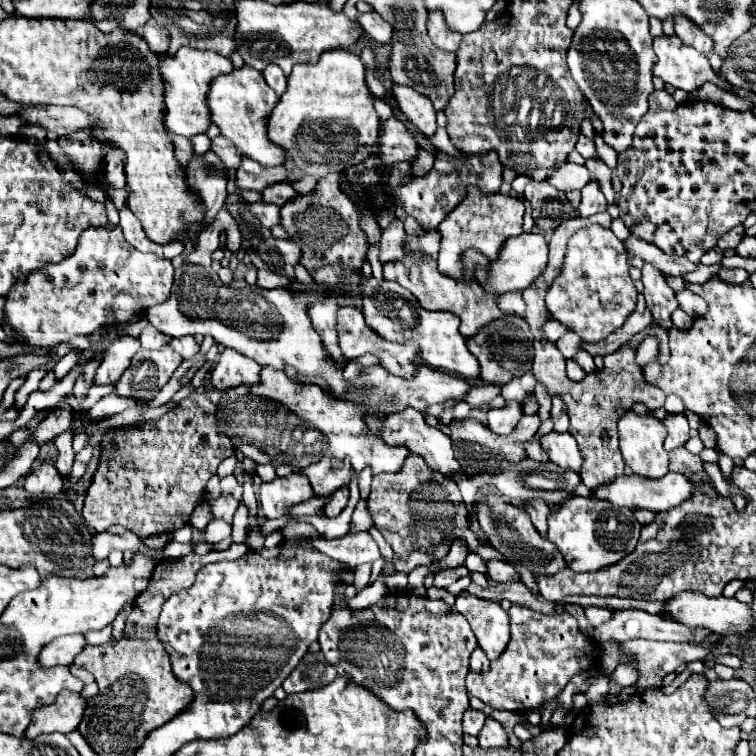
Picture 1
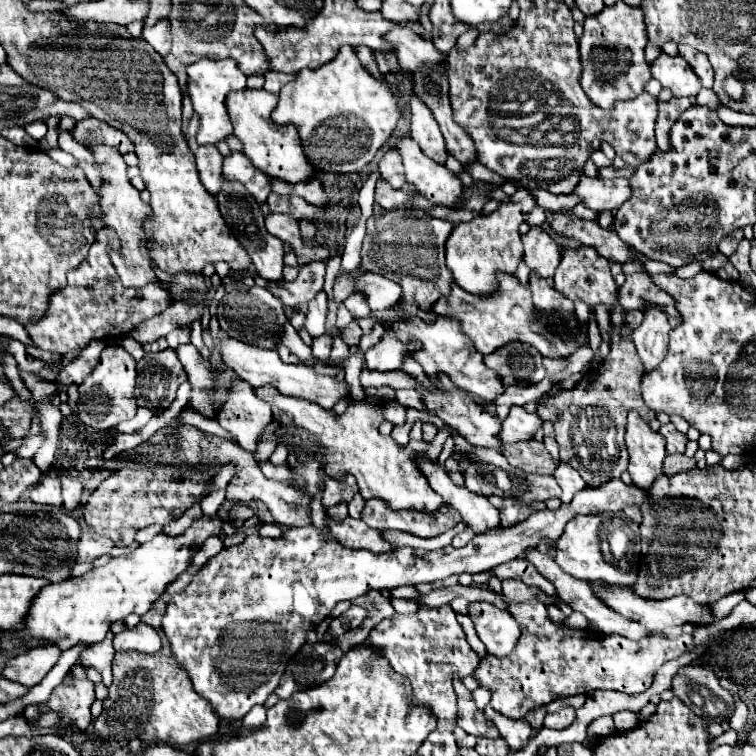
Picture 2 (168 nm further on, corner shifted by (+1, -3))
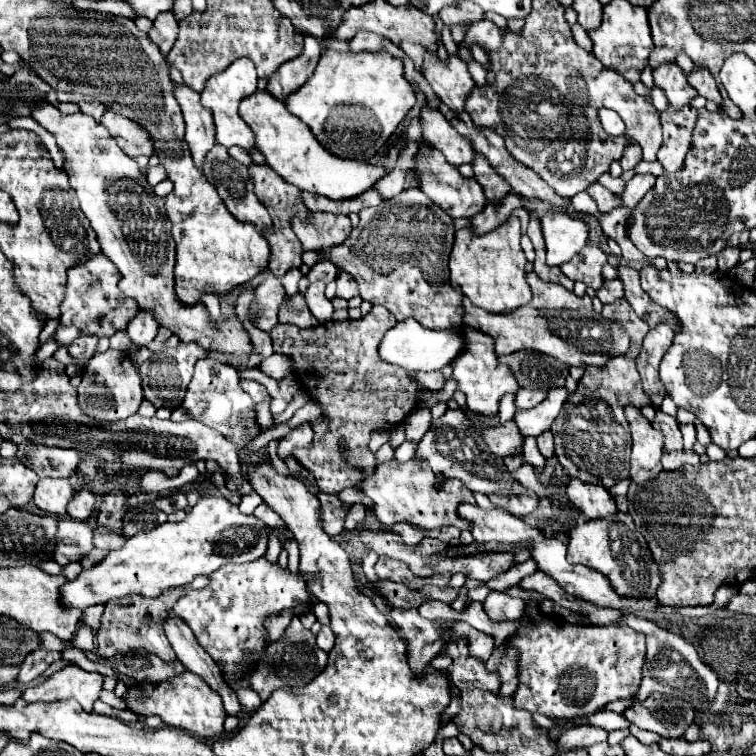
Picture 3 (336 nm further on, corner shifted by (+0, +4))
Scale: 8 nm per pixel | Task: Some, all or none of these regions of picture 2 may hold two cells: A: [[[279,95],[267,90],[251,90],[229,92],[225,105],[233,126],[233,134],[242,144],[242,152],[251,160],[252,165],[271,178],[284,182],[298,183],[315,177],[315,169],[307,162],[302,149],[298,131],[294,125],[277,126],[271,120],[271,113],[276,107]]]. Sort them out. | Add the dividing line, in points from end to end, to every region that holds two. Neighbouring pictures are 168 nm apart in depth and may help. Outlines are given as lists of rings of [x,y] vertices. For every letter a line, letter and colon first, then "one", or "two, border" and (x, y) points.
A: one

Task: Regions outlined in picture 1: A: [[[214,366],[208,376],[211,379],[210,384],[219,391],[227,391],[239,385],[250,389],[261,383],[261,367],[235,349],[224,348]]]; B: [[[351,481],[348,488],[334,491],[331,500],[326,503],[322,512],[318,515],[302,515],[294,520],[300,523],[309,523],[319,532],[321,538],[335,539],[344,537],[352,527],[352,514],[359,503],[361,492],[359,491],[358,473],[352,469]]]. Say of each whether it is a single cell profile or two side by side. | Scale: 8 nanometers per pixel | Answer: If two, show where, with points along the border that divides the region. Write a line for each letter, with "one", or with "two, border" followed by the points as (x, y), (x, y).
A: one
B: two, border (348, 488), (348, 500), (340, 512), (333, 517), (320, 513)

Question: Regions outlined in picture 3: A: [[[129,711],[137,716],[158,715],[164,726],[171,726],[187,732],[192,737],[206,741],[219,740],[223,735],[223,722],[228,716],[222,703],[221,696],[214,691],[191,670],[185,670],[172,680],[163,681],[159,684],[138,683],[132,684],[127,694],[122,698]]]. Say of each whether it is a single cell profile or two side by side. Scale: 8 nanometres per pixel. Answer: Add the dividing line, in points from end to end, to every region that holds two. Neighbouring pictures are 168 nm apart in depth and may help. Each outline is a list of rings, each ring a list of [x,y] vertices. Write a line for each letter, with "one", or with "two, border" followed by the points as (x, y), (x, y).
A: one

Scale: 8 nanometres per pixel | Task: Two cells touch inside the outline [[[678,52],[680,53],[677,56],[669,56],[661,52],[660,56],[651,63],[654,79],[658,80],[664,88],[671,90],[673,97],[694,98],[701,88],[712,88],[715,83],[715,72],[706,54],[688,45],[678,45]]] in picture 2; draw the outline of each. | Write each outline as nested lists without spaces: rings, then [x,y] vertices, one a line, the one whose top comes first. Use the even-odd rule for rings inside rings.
[[[678,45],[678,52],[680,52],[681,58],[686,60],[687,65],[694,69],[694,73],[697,74],[702,87],[712,88],[713,83],[715,83],[715,72],[706,54],[688,45]]]
[[[661,52],[660,56],[651,63],[651,73],[654,79],[660,82],[660,85],[671,90],[673,97],[694,98],[703,88],[694,69],[691,69],[691,66],[687,65],[686,60],[683,60],[680,55],[669,56]]]

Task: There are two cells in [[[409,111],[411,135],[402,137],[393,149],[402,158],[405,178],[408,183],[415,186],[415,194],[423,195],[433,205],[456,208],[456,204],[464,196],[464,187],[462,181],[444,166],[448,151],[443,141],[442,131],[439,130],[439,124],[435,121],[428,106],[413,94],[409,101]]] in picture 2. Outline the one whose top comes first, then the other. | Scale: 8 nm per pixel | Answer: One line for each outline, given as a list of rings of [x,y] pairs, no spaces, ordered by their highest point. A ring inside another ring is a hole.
[[[411,94],[409,101],[409,118],[411,121],[410,134],[418,143],[423,154],[433,158],[435,162],[445,165],[447,160],[447,146],[443,141],[442,131],[435,121],[434,115],[424,102]]]
[[[411,135],[402,137],[394,151],[402,158],[405,178],[415,186],[415,194],[423,195],[433,205],[456,208],[464,196],[464,187],[453,172],[423,154]]]

